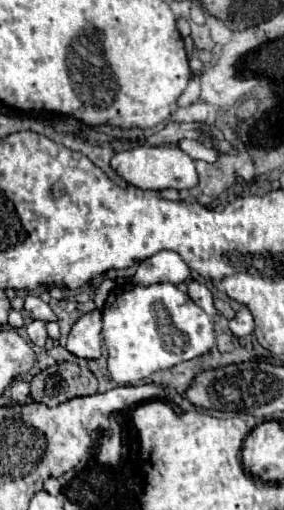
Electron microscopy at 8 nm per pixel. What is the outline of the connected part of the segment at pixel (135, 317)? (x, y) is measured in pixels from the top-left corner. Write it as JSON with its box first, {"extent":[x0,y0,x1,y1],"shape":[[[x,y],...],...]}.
{"extent":[103,283,215,385],"shape":[[[155,283],[149,287],[141,285],[119,285],[115,287],[103,307],[103,341],[109,351],[107,363],[111,379],[119,385],[135,385],[137,381],[149,377],[155,371],[171,369],[183,361],[191,361],[209,353],[215,343],[211,317],[195,305],[187,293],[179,291],[173,283]]]}

